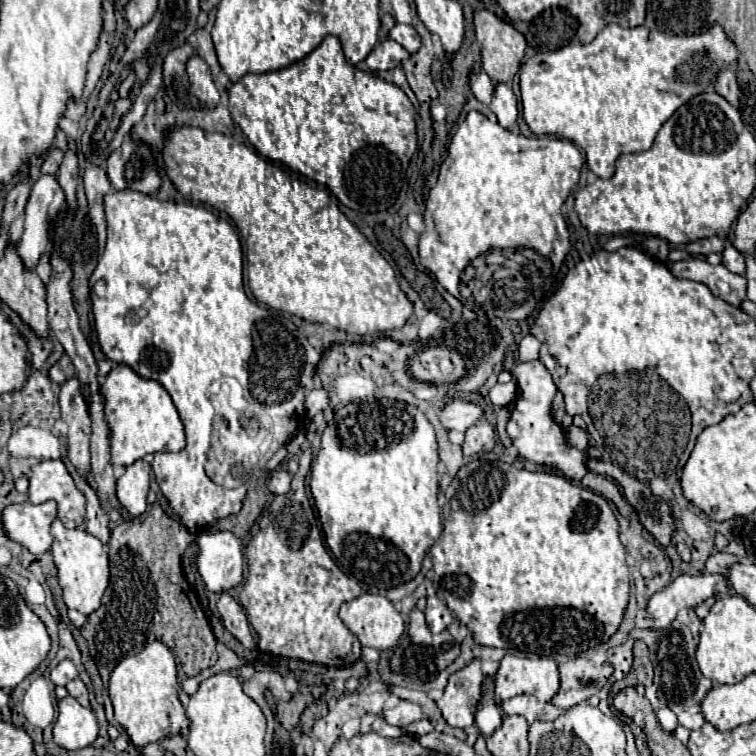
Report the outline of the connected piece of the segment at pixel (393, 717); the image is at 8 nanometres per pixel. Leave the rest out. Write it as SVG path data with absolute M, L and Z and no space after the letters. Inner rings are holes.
M400 701L400 705L392 707L392 709L384 709L382 711L382 717L386 723L390 725L396 725L396 727L406 727L418 719L424 717L422 709L416 705L416 703L410 703L410 701Z

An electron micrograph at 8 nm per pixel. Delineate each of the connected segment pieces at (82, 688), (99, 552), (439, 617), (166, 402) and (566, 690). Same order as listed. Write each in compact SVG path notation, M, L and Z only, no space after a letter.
M74 679L74 681L70 681L70 683L66 685L66 689L68 689L68 693L70 693L80 705L90 707L90 701L88 701L88 689L86 689L86 685L82 683L82 679Z
M54 519L50 529L54 543L52 543L52 557L58 569L58 579L64 591L64 603L68 609L76 609L82 615L94 613L98 609L100 599L108 587L110 579L110 565L108 565L108 551L106 547L88 531L84 529L66 529L62 521Z
M436 595L428 597L428 605L426 605L424 613L426 613L426 623L432 633L442 633L454 619L450 609L446 607L446 603L442 599L438 599Z
M116 365L104 385L100 387L100 393L104 395L104 419L110 429L110 461L116 467L128 467L136 459L142 459L148 453L158 453L158 451L180 451L186 445L186 435L184 435L184 425L178 417L178 411L174 409L174 403L170 401L170 395L158 385L156 381L146 381L138 377L128 365Z
M574 657L562 663L560 669L560 691L554 695L552 705L562 711L588 701L594 693L598 693L612 675L612 665L590 665L584 657Z

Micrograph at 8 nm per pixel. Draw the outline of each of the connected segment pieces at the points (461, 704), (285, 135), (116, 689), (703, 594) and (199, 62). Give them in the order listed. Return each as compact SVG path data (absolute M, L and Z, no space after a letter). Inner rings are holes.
M474 659L448 679L444 695L438 701L438 709L450 727L466 729L474 725L472 717L482 695L482 681L484 673L480 671L480 659Z
M328 35L304 59L268 73L248 73L230 89L230 113L256 151L280 161L304 177L328 187L332 195L358 213L390 209L404 183L404 173L418 149L416 113L406 93L380 77L346 63L340 41Z
M154 641L144 647L138 655L126 657L110 675L110 699L114 705L116 721L126 729L134 745L148 745L164 737L172 737L190 727L186 709L178 699L178 671L172 651Z
M708 573L708 575L680 575L680 577L676 577L664 591L654 593L646 601L646 611L648 611L650 619L654 621L652 623L652 629L664 629L664 627L668 627L674 621L674 617L676 617L676 613L680 609L686 609L686 607L688 609L694 609L704 599L708 599L712 595L720 595L726 589L728 589L728 581L726 581L724 575L710 575Z
M192 55L186 63L186 73L190 77L190 89L192 93L206 105L216 105L220 95L216 91L216 85L212 81L212 75L210 75L210 69L206 65L206 61L200 57L200 55Z

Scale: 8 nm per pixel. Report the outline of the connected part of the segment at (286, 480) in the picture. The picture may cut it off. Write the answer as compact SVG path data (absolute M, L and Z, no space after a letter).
M284 469L274 471L268 479L268 491L272 495L286 495L290 491L290 479L292 479L292 475L288 471L284 471Z

